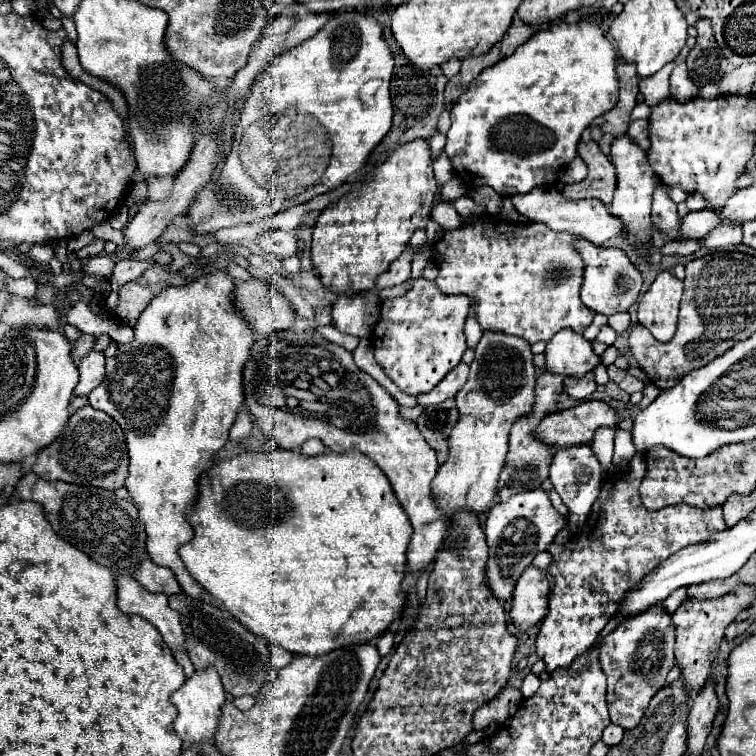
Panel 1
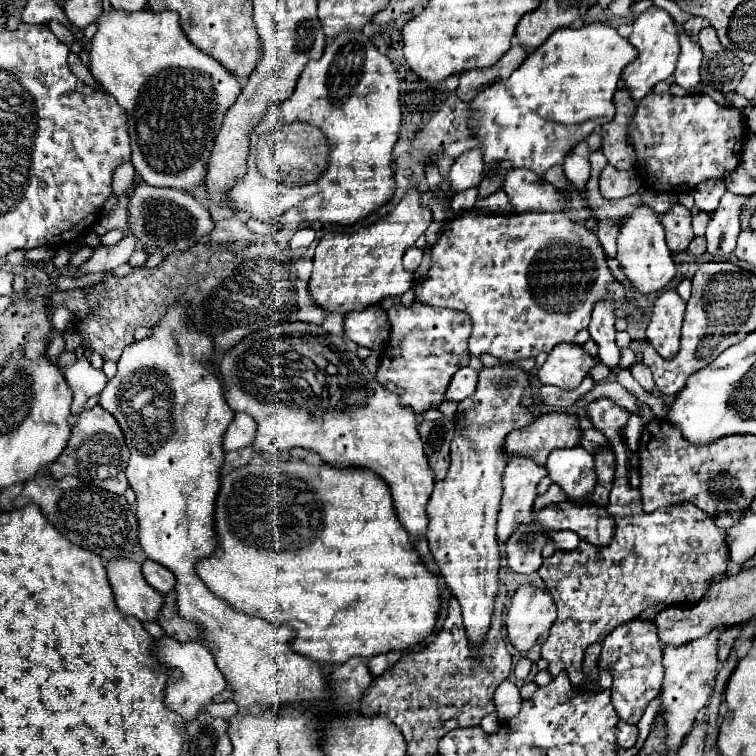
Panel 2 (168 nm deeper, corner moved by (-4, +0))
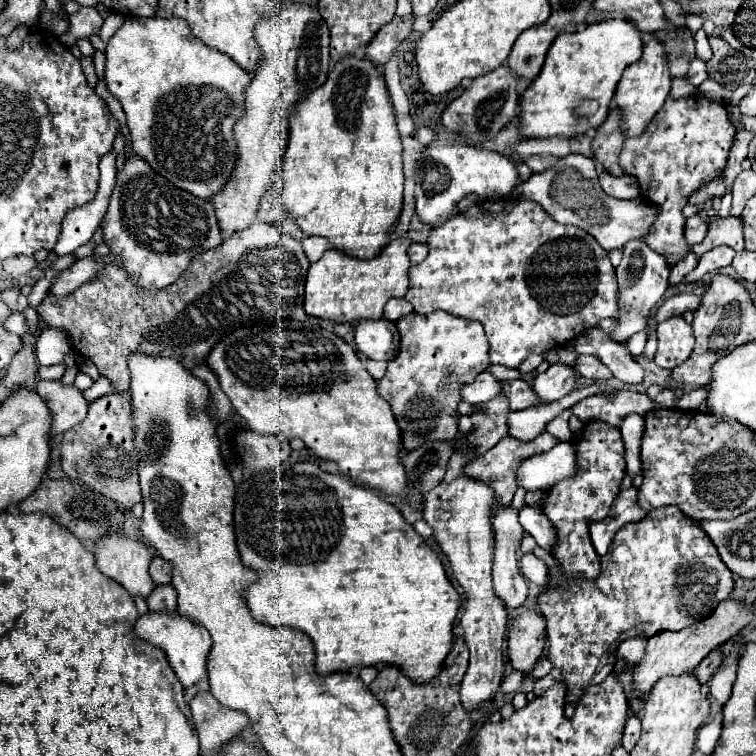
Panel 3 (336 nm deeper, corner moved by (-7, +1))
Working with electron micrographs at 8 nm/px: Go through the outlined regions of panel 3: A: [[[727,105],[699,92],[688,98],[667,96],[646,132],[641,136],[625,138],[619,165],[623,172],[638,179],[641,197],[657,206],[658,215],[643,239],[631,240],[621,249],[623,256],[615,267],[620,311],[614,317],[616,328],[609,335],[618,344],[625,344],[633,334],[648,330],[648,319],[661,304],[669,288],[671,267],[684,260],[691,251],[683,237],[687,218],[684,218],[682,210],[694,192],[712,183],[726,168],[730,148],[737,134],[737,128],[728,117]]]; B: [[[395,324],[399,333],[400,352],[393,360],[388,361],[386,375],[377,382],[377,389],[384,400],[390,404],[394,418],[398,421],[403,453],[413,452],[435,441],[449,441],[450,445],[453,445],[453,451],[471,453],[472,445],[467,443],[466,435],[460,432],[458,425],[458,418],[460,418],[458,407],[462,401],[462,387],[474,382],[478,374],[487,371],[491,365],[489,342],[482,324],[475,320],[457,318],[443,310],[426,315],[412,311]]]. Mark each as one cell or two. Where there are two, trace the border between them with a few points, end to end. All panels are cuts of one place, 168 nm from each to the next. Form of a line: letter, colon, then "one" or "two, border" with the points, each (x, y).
A: two, border (643, 238), (658, 252), (671, 266)
B: one

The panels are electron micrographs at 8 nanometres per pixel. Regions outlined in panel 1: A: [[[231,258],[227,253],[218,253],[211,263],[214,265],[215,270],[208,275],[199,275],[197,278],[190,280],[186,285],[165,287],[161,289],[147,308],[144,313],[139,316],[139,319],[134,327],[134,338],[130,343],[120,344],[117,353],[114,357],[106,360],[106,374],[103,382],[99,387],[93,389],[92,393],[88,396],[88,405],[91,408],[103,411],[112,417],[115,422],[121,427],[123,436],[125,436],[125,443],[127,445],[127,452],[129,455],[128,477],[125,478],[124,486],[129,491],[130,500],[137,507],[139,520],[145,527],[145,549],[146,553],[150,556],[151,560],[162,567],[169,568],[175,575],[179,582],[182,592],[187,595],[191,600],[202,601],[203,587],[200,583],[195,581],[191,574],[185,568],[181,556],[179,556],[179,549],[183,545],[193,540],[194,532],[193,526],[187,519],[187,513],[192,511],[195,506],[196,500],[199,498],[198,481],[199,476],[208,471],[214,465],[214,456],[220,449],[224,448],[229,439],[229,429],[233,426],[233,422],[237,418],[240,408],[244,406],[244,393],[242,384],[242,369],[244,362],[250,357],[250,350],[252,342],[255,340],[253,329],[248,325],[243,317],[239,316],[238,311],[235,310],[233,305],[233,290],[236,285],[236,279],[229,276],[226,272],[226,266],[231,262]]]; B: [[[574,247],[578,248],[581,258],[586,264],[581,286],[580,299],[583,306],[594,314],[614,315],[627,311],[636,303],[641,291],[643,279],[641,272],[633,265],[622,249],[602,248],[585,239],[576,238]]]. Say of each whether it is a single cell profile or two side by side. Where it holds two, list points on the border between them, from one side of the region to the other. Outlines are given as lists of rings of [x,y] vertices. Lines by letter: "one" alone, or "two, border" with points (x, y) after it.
A: one
B: one

